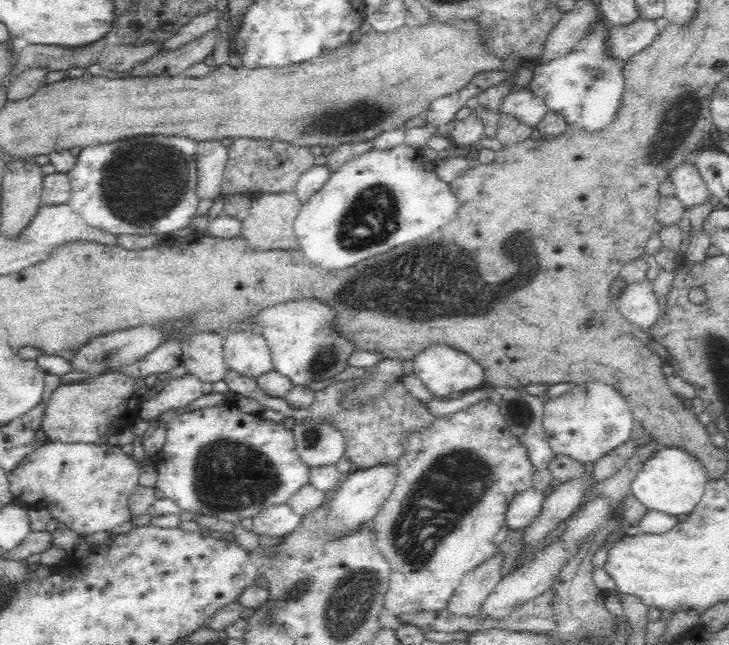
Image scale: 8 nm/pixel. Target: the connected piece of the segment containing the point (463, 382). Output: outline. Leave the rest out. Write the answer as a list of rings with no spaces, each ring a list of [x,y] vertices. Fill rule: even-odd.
[[[433,342],[425,346],[413,356],[416,377],[422,380],[424,386],[440,398],[447,398],[455,391],[469,391],[484,386],[483,368],[466,351],[456,349],[450,343]]]

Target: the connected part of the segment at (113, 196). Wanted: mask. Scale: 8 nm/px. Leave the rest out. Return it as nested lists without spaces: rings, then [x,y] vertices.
[[[158,134],[131,136],[82,147],[74,168],[66,172],[71,195],[65,203],[82,215],[88,225],[112,231],[114,234],[152,234],[165,238],[180,229],[189,230],[190,222],[197,216],[199,203],[195,191],[198,177],[196,147],[197,142],[191,138]]]

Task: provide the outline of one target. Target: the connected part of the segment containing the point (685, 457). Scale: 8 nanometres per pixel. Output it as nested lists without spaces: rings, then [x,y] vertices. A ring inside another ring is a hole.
[[[661,446],[636,474],[630,493],[634,494],[647,510],[660,511],[676,518],[679,515],[689,514],[696,508],[708,480],[704,466],[689,452],[678,447]]]

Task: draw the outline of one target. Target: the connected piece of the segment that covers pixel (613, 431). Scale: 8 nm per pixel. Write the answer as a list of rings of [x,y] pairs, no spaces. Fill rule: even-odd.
[[[574,383],[564,394],[552,395],[543,402],[546,440],[556,455],[566,455],[581,462],[594,462],[613,448],[625,443],[637,424],[625,398],[608,383]]]

